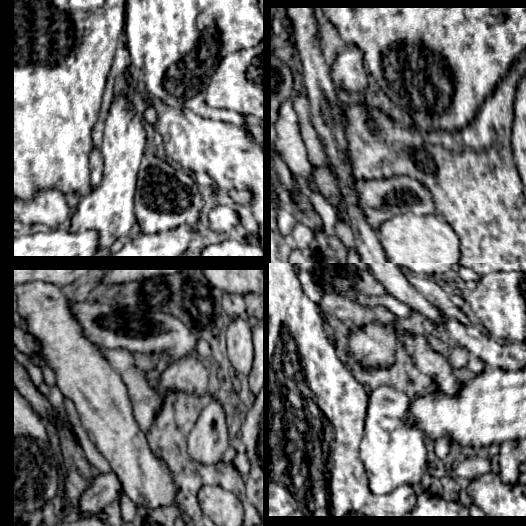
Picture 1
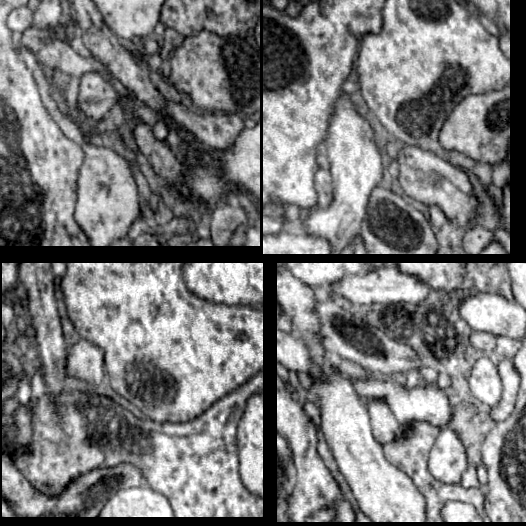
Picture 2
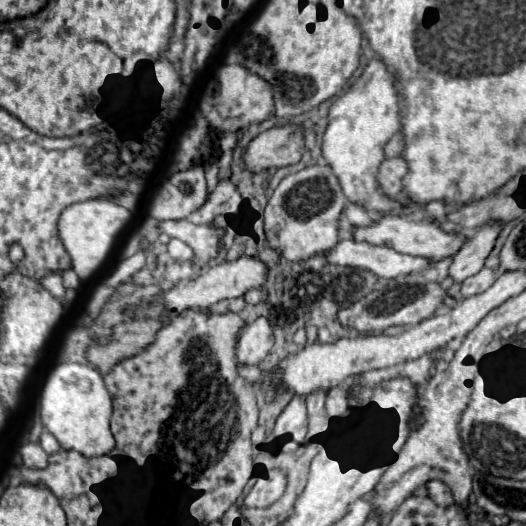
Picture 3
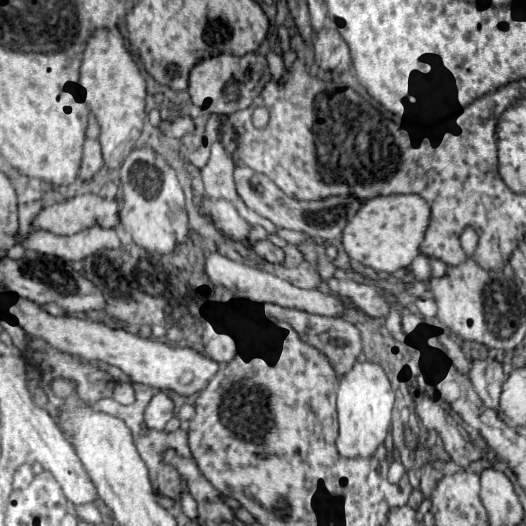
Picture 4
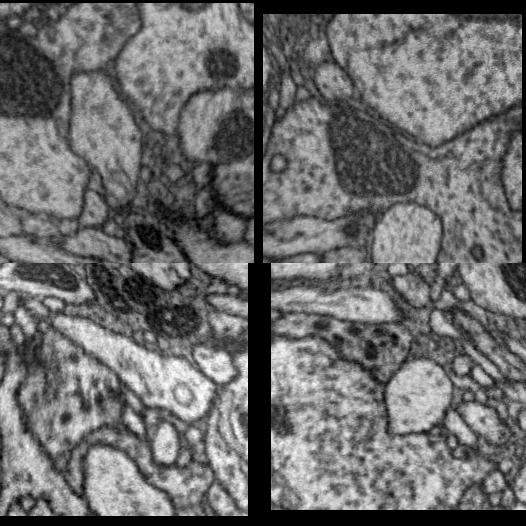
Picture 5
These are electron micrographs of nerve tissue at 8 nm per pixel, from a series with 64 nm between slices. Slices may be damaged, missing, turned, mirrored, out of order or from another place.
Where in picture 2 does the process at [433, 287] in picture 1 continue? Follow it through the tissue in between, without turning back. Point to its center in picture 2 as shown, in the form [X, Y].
[168, 91]

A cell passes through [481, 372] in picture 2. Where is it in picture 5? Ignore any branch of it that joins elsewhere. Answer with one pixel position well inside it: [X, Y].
[215, 364]

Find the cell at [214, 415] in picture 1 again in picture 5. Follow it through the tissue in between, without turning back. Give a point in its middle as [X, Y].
[165, 444]

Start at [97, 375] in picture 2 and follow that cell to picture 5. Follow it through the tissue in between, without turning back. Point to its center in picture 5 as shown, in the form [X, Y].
[331, 80]

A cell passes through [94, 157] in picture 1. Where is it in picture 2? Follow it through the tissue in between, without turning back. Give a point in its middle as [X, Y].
[324, 183]

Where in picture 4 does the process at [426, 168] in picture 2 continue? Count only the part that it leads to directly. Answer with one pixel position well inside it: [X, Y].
[183, 127]

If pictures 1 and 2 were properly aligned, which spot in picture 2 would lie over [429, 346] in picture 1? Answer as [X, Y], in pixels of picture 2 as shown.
[134, 113]

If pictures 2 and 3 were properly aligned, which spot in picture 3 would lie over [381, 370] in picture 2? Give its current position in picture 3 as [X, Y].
[359, 333]

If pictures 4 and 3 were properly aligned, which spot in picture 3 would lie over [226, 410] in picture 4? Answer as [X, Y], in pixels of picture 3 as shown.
[224, 430]

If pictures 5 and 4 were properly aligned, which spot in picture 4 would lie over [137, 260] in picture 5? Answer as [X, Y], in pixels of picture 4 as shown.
[136, 216]

